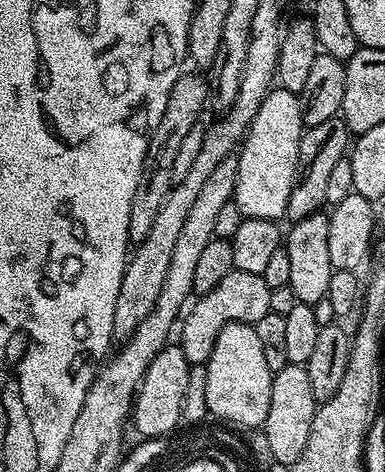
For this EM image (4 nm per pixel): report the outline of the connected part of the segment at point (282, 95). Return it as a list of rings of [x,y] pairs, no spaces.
[[[275,86],[260,101],[260,109],[256,109],[256,117],[250,122],[237,152],[238,176],[233,201],[243,217],[278,221],[285,216],[288,197],[300,171],[298,150],[303,130],[301,98]]]

